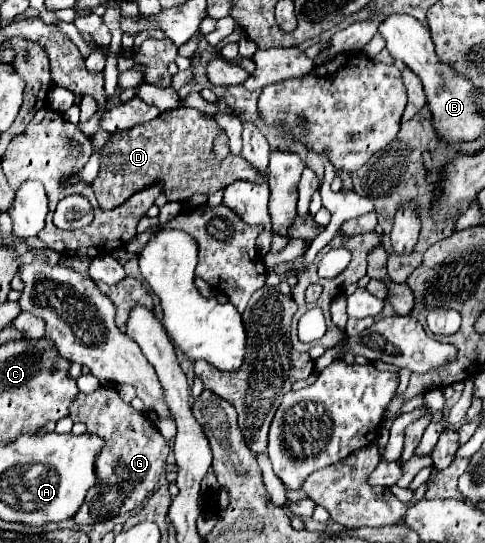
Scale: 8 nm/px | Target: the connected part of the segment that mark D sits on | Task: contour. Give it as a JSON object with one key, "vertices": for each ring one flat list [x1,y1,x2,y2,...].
{"vertices":[[179,107,161,113,149,123,113,133,101,149,99,173,91,183,99,205,103,209,115,209,117,205,123,205,133,193,157,183,163,183,167,201,187,201,195,193,211,195,239,179,265,183,267,177,259,177,259,173,255,173,251,165,243,161,243,157,229,153,223,165,207,161,207,157,211,157,211,145,217,131,219,125,215,119,207,121,197,109]]}

